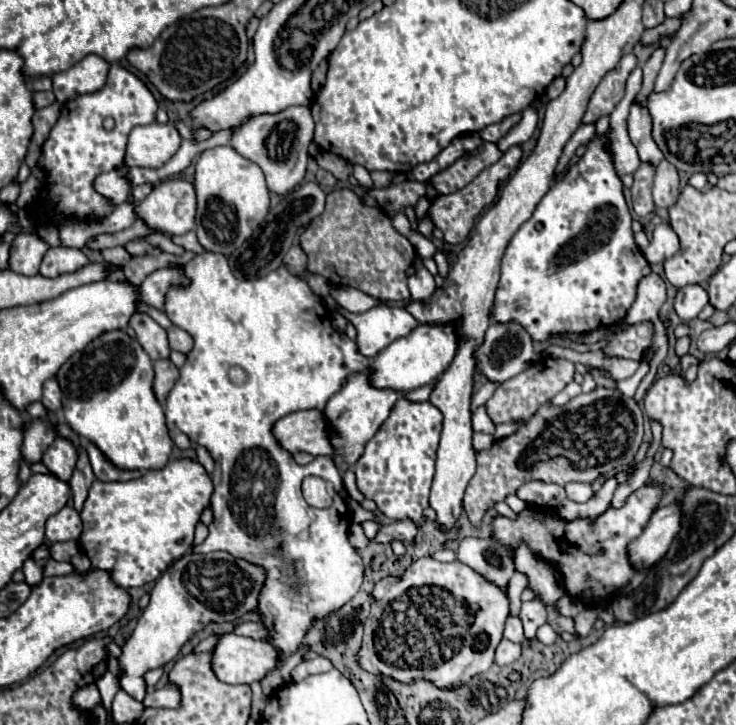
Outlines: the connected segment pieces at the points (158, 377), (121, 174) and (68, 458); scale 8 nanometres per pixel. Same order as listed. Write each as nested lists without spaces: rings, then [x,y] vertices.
[[[160,359],[154,363],[154,383],[152,383],[152,389],[154,389],[154,395],[156,399],[164,405],[166,403],[166,397],[170,393],[170,389],[174,387],[178,379],[178,369],[172,365],[170,359]]]
[[[118,167],[114,171],[108,171],[108,173],[102,173],[96,177],[94,181],[94,187],[98,193],[102,193],[104,197],[108,197],[114,205],[120,205],[128,199],[130,191],[132,191],[132,185],[128,181],[128,167]]]
[[[56,437],[56,439],[54,439],[54,445],[50,445],[50,449],[44,453],[42,463],[44,463],[44,465],[48,467],[48,471],[54,473],[60,481],[68,481],[70,475],[72,475],[72,471],[74,471],[76,459],[78,459],[78,453],[76,453],[74,445],[72,445],[68,439]]]

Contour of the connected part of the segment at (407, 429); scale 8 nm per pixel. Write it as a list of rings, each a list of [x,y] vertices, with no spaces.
[[[402,395],[396,401],[390,417],[368,441],[360,461],[352,467],[362,495],[366,499],[372,499],[388,519],[410,519],[418,527],[428,521],[424,517],[424,509],[430,507],[428,495],[434,477],[434,459],[440,441],[440,431],[442,413],[434,405],[430,405],[428,401],[406,401],[406,395]]]

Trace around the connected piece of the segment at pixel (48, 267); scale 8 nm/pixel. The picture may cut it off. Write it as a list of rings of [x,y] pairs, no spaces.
[[[50,247],[46,251],[46,257],[40,265],[40,275],[44,277],[58,277],[64,273],[74,273],[88,265],[88,257],[80,249],[68,249],[68,247]]]

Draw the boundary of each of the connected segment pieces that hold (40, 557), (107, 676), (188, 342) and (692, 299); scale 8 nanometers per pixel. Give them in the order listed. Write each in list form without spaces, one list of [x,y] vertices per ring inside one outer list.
[[[40,545],[26,561],[24,561],[24,565],[22,565],[22,571],[24,571],[24,583],[28,583],[30,587],[36,587],[36,585],[40,585],[40,581],[44,579],[44,575],[42,575],[42,569],[44,569],[44,563],[48,561],[48,557],[50,557],[50,551],[48,551],[48,545]]]
[[[106,671],[106,673],[96,681],[96,687],[98,687],[100,695],[102,695],[102,703],[104,703],[104,707],[110,709],[110,703],[112,703],[112,699],[114,699],[116,691],[120,689],[116,677],[114,677],[110,671]]]
[[[174,325],[168,327],[168,343],[170,343],[170,349],[176,349],[176,351],[180,351],[184,355],[188,355],[192,345],[194,345],[190,333],[186,333],[184,329],[174,327]]]
[[[686,285],[678,289],[674,309],[680,315],[680,319],[688,323],[702,311],[706,303],[708,303],[708,293],[700,285]]]

